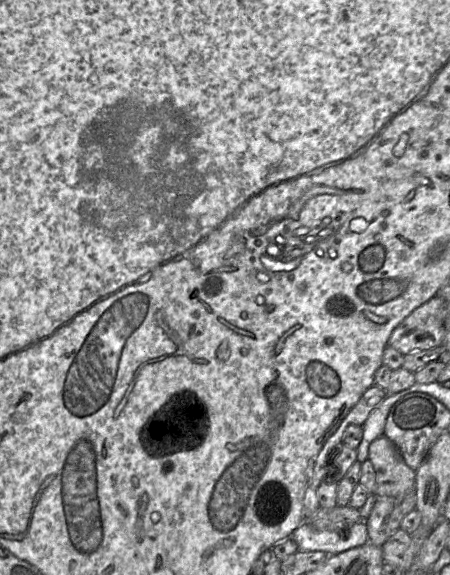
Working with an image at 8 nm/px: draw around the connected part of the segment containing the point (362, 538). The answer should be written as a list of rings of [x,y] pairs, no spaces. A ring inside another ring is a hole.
[[[369,494],[365,504],[359,509],[362,521],[352,524],[348,529],[317,530],[307,523],[301,523],[291,538],[301,551],[323,551],[329,556],[367,544],[366,519],[370,516],[376,502],[376,495]]]

